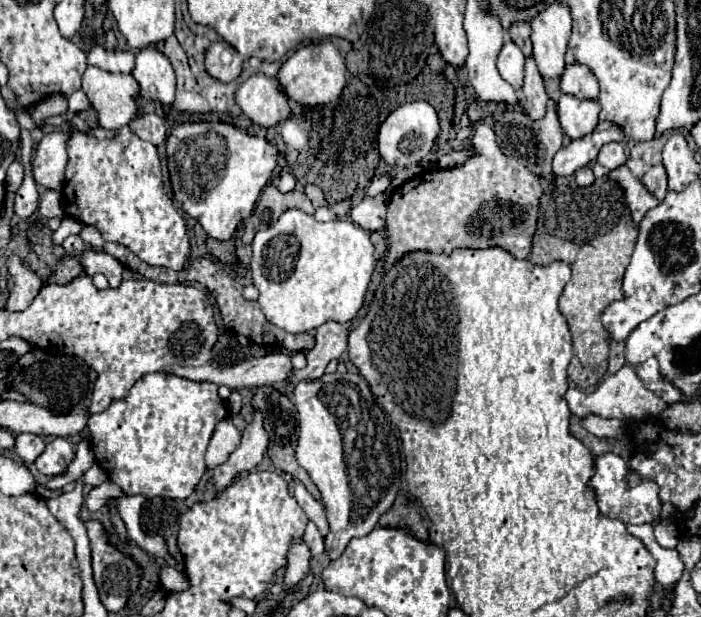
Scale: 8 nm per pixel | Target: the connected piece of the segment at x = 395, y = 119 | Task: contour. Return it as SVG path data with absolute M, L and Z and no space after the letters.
M414 101L396 107L388 119L380 125L378 133L378 151L382 159L392 167L408 167L420 163L420 159L432 149L434 139L440 131L438 115L428 101Z

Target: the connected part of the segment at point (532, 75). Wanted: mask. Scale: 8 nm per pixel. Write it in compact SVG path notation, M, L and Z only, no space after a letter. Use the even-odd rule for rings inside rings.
M526 57L526 75L524 75L524 85L522 85L522 95L524 95L524 105L526 113L532 119L542 119L546 113L546 89L544 89L544 79L534 63L534 57Z

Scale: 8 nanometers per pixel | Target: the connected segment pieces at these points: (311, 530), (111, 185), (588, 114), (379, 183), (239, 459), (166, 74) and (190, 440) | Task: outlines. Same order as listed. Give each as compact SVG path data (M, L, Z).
M308 523L306 533L304 533L304 541L306 541L312 557L318 557L318 555L324 553L324 539L322 539L320 531L316 531L316 525L314 523Z
M130 127L102 141L74 133L68 139L68 157L62 189L62 207L68 217L96 227L106 241L128 247L148 265L184 269L190 261L188 227L164 189L160 155L152 143L142 141Z
M562 95L556 109L558 109L560 125L570 139L580 139L592 133L598 125L598 115L600 115L598 101L578 99L574 95Z
M382 176L380 178L373 178L368 187L365 189L365 196L372 197L378 193L382 193L386 190L386 187L390 187L391 177Z
M258 409L254 411L254 419L252 423L246 425L246 429L242 431L242 443L240 447L230 455L228 463L220 465L214 469L214 481L216 487L222 491L230 485L232 477L240 475L242 471L250 471L256 469L268 449L268 433L264 431L264 413Z
M153 47L136 53L136 67L132 75L140 83L142 97L168 105L174 101L174 89L176 89L174 69L168 57Z
M146 375L136 383L126 399L112 401L112 405L92 415L88 421L88 429L92 433L92 451L96 455L98 465L110 475L110 479L124 489L126 495L148 495L148 497L170 497L170 499L186 499L192 495L196 485L200 483L206 463L204 453L216 431L218 421L228 417L226 401L218 395L218 385L214 383L192 383L174 375Z

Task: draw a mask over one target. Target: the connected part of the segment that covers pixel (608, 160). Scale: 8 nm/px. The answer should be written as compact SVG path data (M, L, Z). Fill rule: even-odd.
M606 143L600 153L598 153L598 159L596 159L600 165L604 165L606 169L618 169L620 165L626 163L626 157L624 157L624 151L620 147L620 143Z

